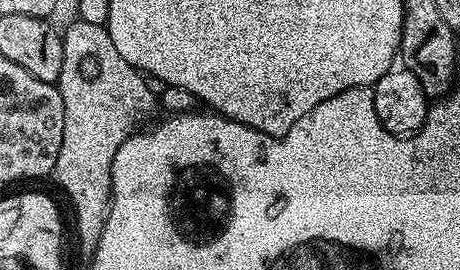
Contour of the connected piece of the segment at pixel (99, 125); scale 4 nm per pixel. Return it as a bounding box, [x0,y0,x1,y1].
[53,18,157,254]

